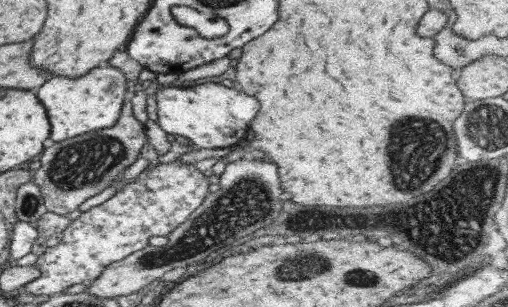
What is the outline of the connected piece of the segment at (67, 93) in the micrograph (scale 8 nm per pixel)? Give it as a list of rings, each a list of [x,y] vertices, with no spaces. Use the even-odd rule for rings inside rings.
[[[108,64],[92,68],[79,77],[72,79],[52,76],[36,92],[36,98],[40,98],[40,104],[44,106],[46,116],[50,120],[50,140],[54,142],[112,126],[128,97],[124,73]]]

